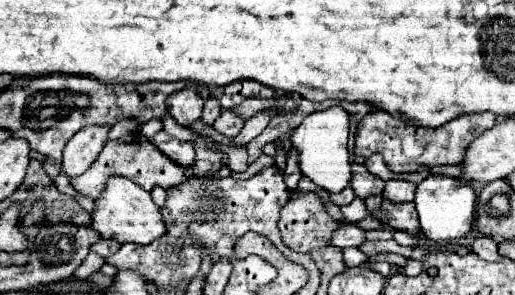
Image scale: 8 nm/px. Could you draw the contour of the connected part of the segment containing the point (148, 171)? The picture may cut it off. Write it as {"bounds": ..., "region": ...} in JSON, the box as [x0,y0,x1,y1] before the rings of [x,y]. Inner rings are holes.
{"bounds":[71,132,187,198],"region":[[[135,132],[133,138],[119,138],[119,140],[109,140],[105,144],[105,148],[101,150],[99,158],[87,168],[87,172],[83,172],[81,176],[71,178],[71,184],[75,190],[79,190],[81,194],[87,194],[89,198],[97,198],[101,192],[101,186],[105,186],[105,180],[109,178],[109,174],[119,174],[125,176],[129,180],[133,180],[135,184],[139,184],[143,190],[151,190],[153,186],[161,186],[161,188],[171,188],[181,184],[187,174],[187,170],[181,164],[173,164],[173,160],[167,160],[167,156],[153,144],[149,142],[145,136],[141,136],[141,132]]]}

